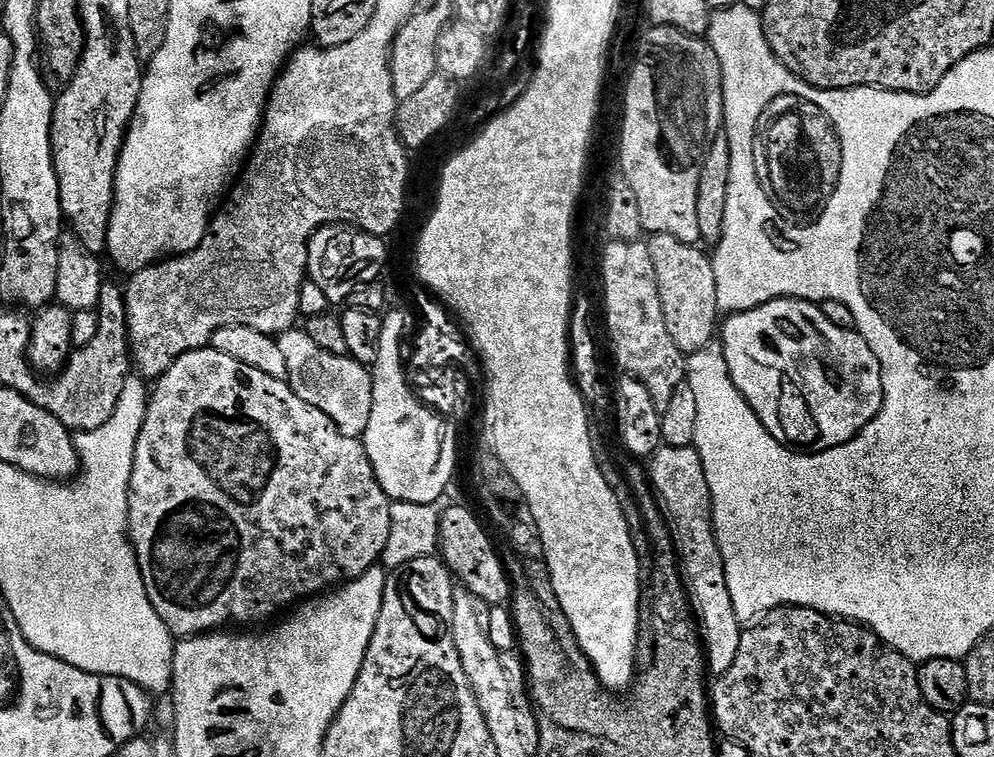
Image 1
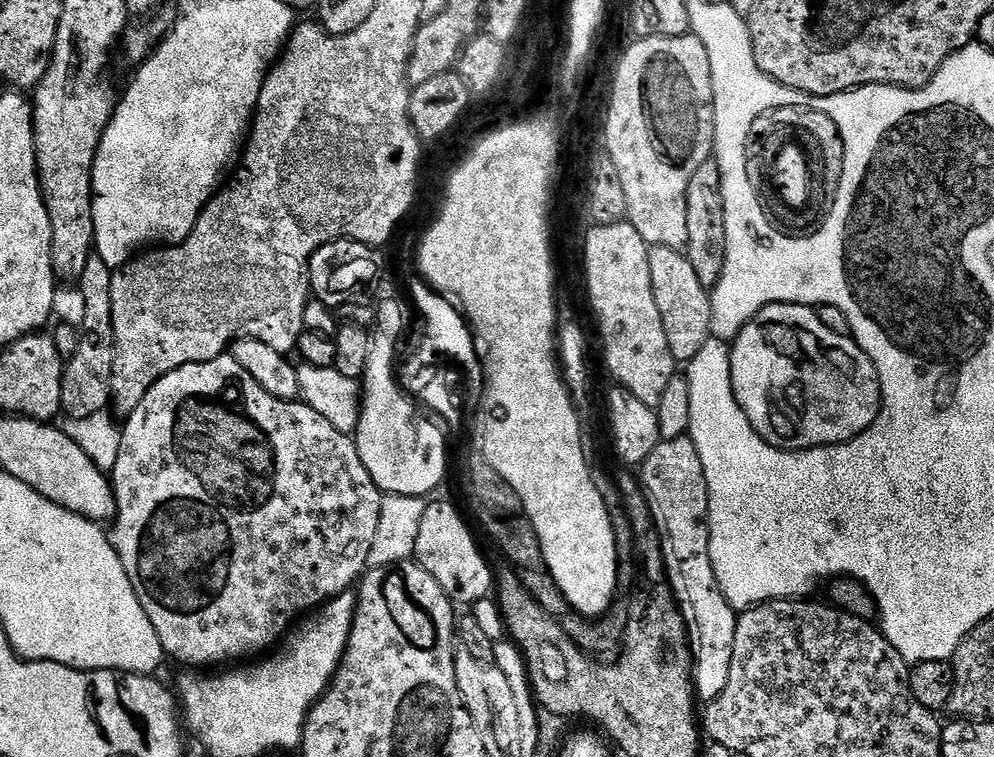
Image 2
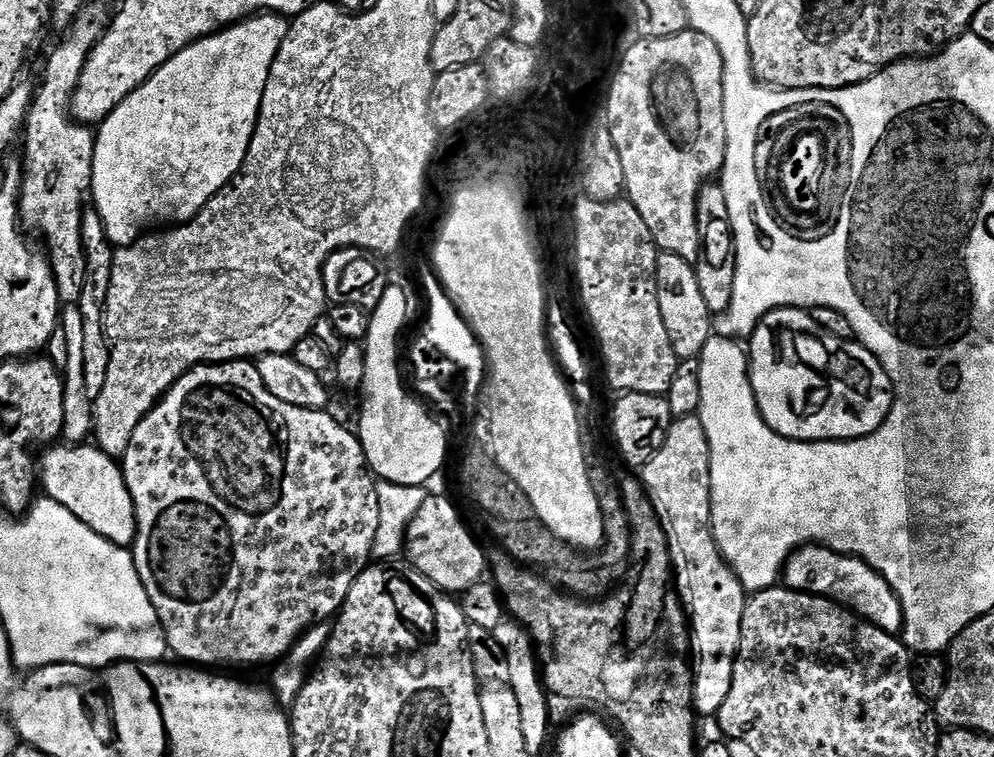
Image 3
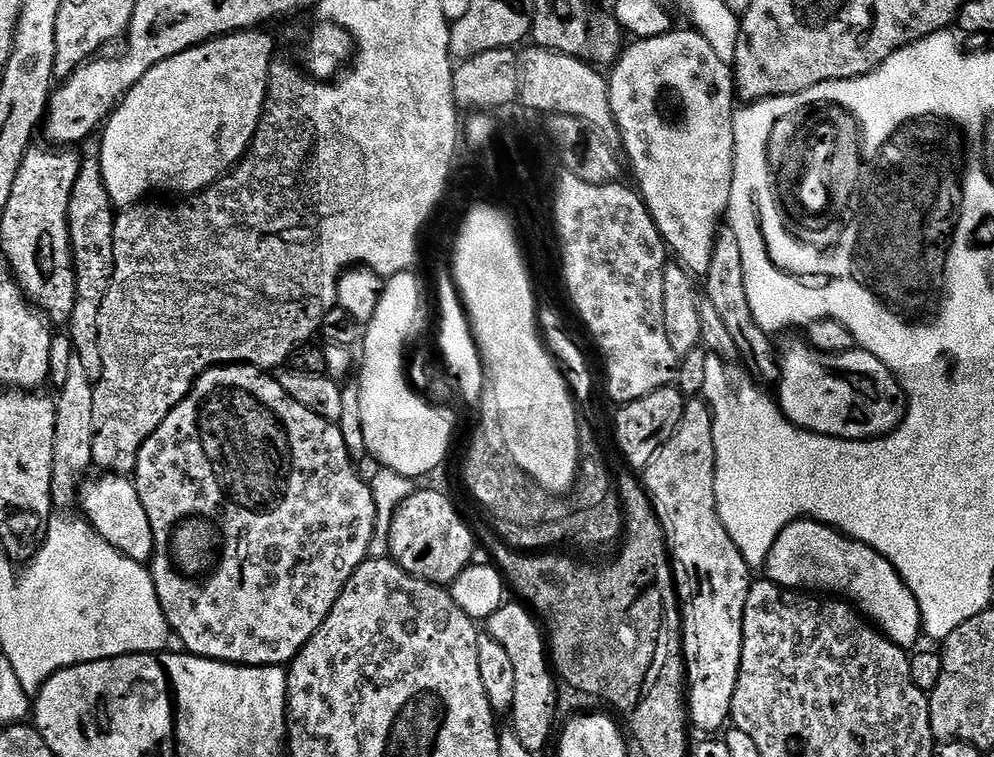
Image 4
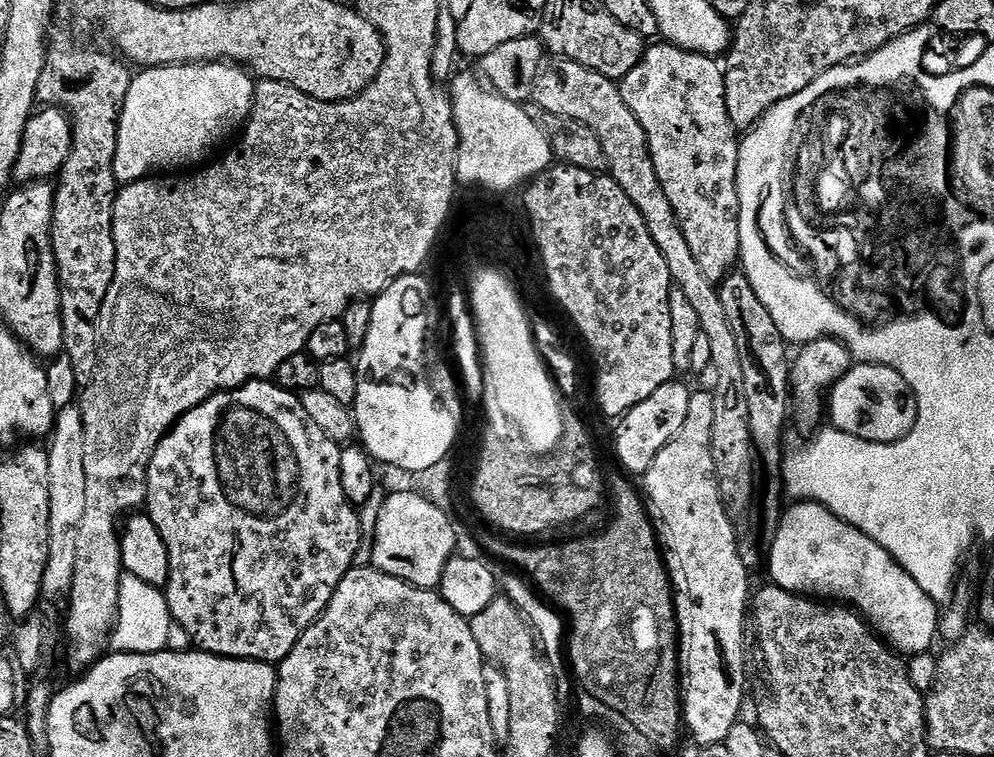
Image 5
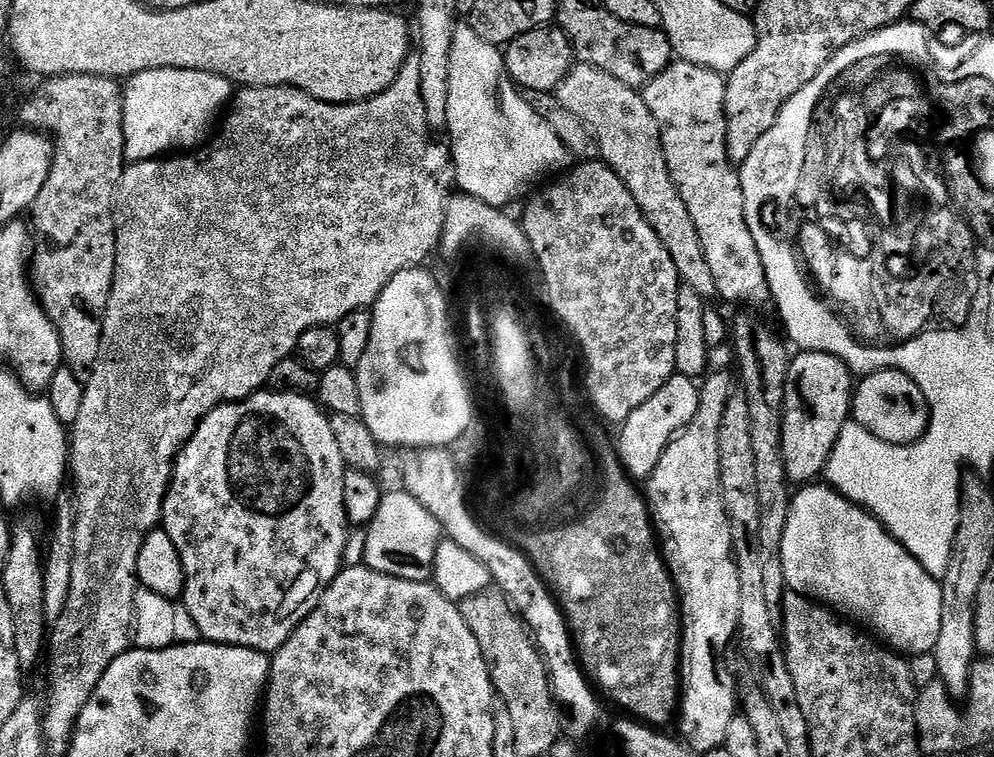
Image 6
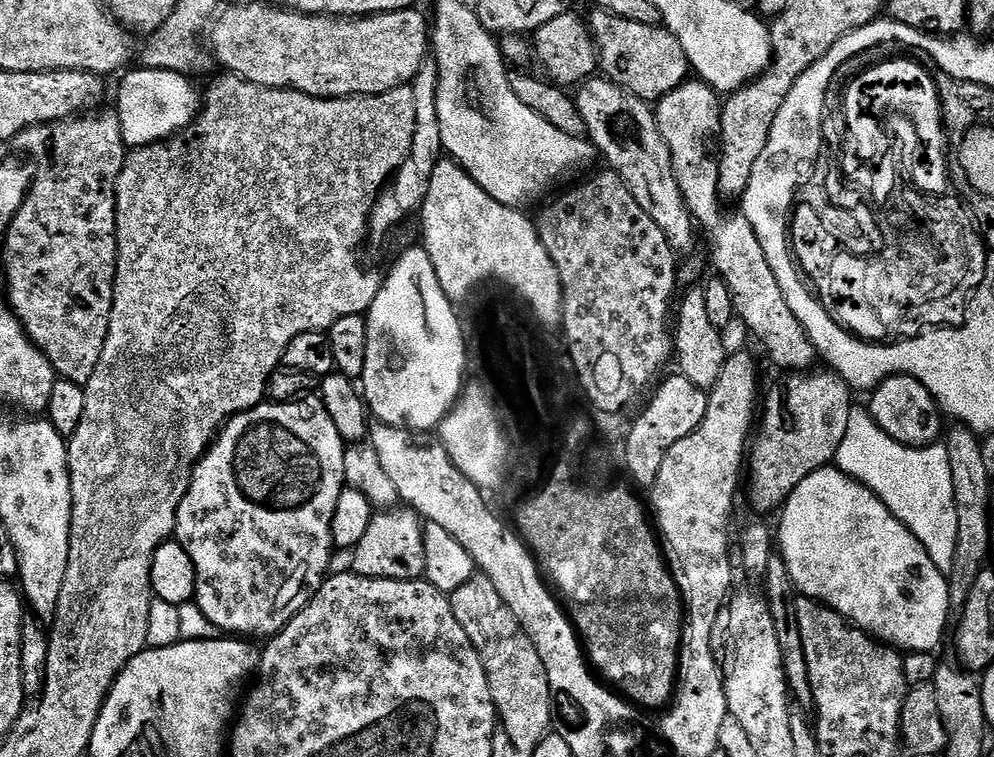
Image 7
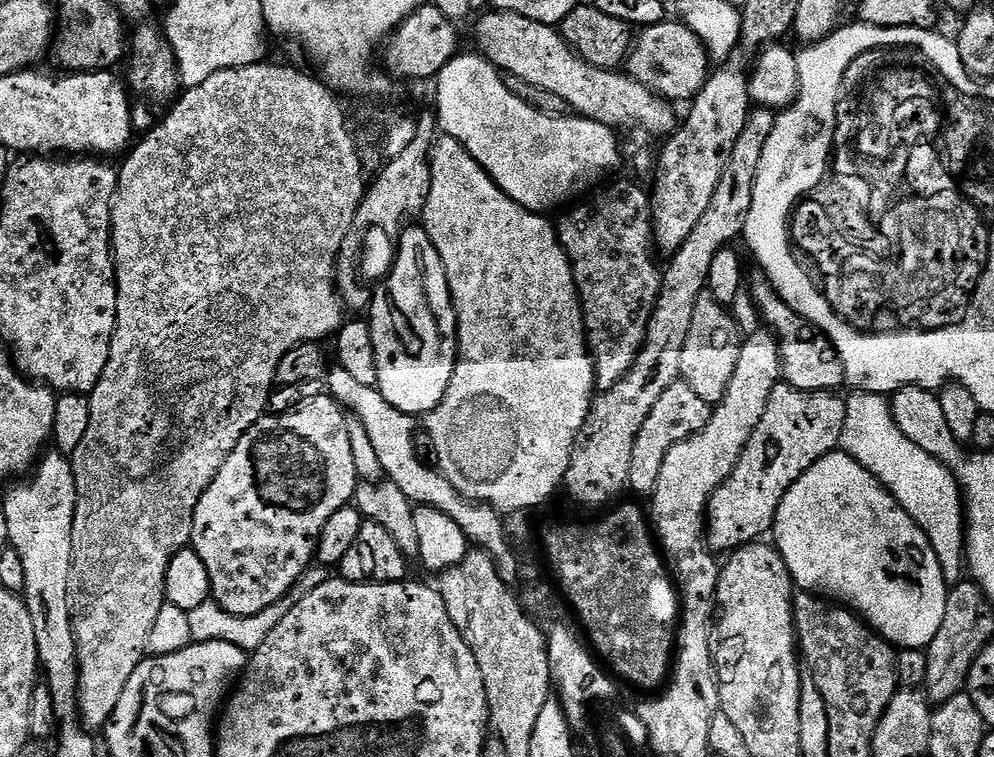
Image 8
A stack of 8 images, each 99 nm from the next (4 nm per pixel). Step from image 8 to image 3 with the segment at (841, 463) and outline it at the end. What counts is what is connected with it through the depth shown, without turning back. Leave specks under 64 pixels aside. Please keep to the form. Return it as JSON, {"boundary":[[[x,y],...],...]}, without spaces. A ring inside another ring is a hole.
{"boundary":[[[805,544],[803,548],[792,553],[784,565],[782,580],[787,587],[796,592],[809,592],[812,596],[824,596],[834,600],[846,608],[852,609],[856,615],[869,620],[883,632],[903,633],[904,611],[900,605],[898,594],[892,587],[859,556],[847,556],[825,548],[823,544]]]}

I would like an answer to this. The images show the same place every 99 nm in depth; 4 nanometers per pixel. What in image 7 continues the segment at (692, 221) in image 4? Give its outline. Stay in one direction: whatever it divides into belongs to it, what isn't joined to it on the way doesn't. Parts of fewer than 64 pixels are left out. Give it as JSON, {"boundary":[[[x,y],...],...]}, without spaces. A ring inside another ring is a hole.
{"boundary":[[[689,78],[674,90],[670,90],[661,100],[655,101],[654,111],[658,130],[662,130],[662,138],[666,138],[666,142],[670,146],[674,178],[682,190],[682,198],[690,210],[693,221],[698,222],[703,235],[704,232],[708,235],[708,244],[712,247],[712,264],[716,267],[714,269],[715,275],[721,276],[726,282],[739,323],[744,323],[752,331],[753,338],[764,347],[765,354],[778,367],[785,368],[783,370],[785,373],[800,374],[811,369],[815,365],[812,363],[817,363],[816,347],[810,342],[802,322],[798,322],[798,318],[794,318],[790,306],[786,306],[782,286],[778,286],[777,269],[772,269],[770,253],[762,250],[762,242],[758,242],[758,234],[754,234],[754,226],[750,226],[743,211],[727,212],[723,208],[725,205],[722,203],[722,197],[718,190],[718,159],[714,155],[718,148],[720,135],[721,107],[722,100],[715,88],[699,78]]]}

